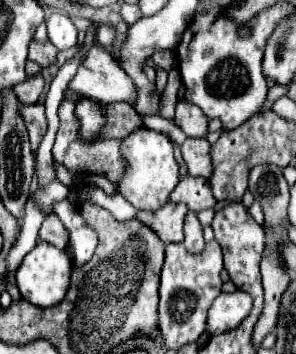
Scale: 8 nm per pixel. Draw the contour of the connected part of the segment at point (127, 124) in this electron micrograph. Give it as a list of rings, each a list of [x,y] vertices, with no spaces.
[[[118,102],[116,110],[112,110],[112,122],[108,122],[108,130],[100,134],[100,138],[126,138],[134,130],[142,126],[142,118],[128,106],[126,102]]]

